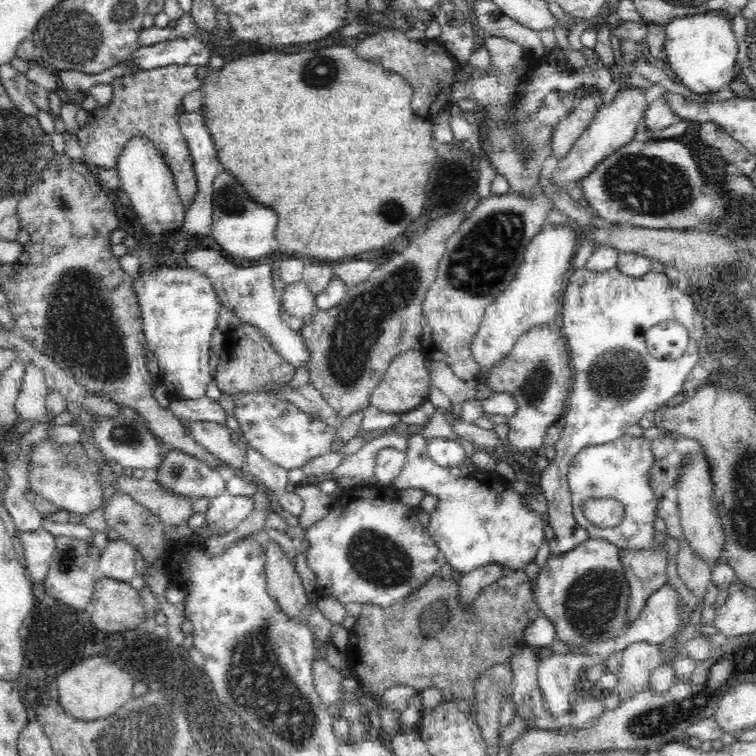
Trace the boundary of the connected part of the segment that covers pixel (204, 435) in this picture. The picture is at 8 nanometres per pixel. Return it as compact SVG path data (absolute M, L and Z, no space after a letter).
M185 420L187 434L201 447L215 454L224 464L240 471L245 461L243 449L232 441L231 430L226 423L206 420Z

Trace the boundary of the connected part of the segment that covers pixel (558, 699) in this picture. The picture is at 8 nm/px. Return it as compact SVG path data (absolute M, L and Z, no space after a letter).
M567 653L552 654L539 661L537 677L550 716L562 718L570 713L572 700L577 697L578 673L590 658Z

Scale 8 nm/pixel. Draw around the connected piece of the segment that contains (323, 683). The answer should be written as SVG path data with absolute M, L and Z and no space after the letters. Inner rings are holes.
M320 659L314 660L314 684L317 693L324 704L329 705L335 703L341 696L343 696L342 678L342 673L336 671L330 663Z

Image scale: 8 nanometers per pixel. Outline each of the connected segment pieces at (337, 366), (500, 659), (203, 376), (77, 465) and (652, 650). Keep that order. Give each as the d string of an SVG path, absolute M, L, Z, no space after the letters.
M460 208L452 214L440 216L440 220L432 222L426 234L414 238L402 254L392 254L392 258L380 264L365 282L349 288L346 297L338 306L330 310L319 310L316 316L306 320L300 329L306 350L310 353L310 382L322 393L339 420L344 420L354 413L364 412L368 408L371 394L386 375L389 362L394 360L398 353L406 350L421 350L422 328L419 328L419 322L424 294L435 282L448 239L466 219L463 213L464 209Z
M510 568L496 582L490 583L490 586L483 587L469 605L464 605L460 601L460 582L455 582L451 576L442 579L439 574L436 574L430 577L426 584L419 587L417 591L404 595L398 602L394 602L388 607L376 606L375 604L363 604L361 607L361 615L356 620L353 628L349 630L350 646L348 648L352 648L352 652L349 655L346 654L346 656L349 662L348 668L354 671L355 679L358 681L359 686L364 688L365 694L374 697L382 696L387 688L398 685L411 686L416 689L416 692L420 692L423 688L434 687L442 690L444 702L458 703L460 705L463 705L468 700L474 700L476 697L476 682L480 674L484 674L486 670L489 670L494 665L509 664L510 660L514 658L514 652L518 648L524 648L524 630L532 624L540 612L532 592L530 577L524 572L524 569L514 570L513 568Z
M170 268L155 270L152 275L142 279L142 275L133 279L134 290L138 295L138 305L142 312L142 328L147 350L158 361L160 379L167 389L170 400L198 400L208 395L209 385L213 380L208 360L210 360L210 338L214 328L218 326L221 302L210 280L198 270L185 268Z
M42 440L34 448L30 462L34 468L42 470L30 470L30 476L26 478L28 490L38 492L38 495L52 504L56 508L66 510L72 514L90 514L104 504L102 499L103 486L99 483L97 472L102 466L97 461L94 462L88 457L84 446L80 441L58 444L53 440Z
M634 643L623 650L617 686L613 693L621 700L630 698L649 688L652 671L662 665L662 648L650 643Z

